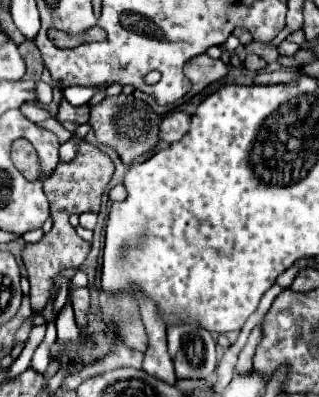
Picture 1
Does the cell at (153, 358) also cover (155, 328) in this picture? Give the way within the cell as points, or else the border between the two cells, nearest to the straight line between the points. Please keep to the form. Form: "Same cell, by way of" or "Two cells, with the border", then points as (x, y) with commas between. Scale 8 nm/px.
Same cell, by way of (157, 346)

